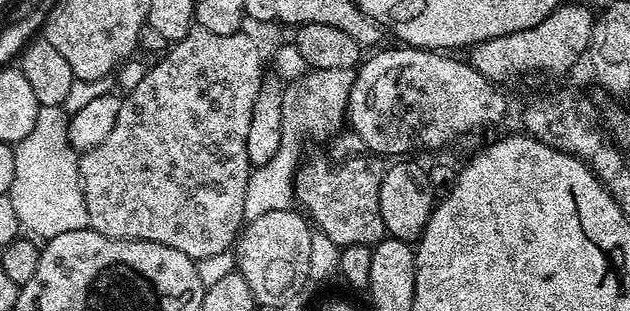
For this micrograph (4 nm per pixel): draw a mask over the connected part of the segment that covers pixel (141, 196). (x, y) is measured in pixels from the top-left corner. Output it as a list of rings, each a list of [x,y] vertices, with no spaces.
[[[193,27],[183,40],[175,40],[169,45],[168,51],[161,57],[159,64],[154,64],[142,76],[142,81],[124,96],[120,110],[116,114],[116,126],[112,126],[112,134],[104,138],[98,148],[85,149],[78,156],[78,178],[84,194],[84,202],[88,210],[90,227],[95,232],[111,236],[117,240],[147,240],[160,242],[164,246],[172,246],[172,250],[180,250],[180,254],[188,254],[195,262],[210,256],[210,220],[206,220],[206,208],[202,208],[202,216],[198,216],[198,204],[194,204],[194,188],[202,192],[206,184],[206,176],[210,176],[210,152],[214,148],[242,148],[242,136],[248,138],[248,126],[252,122],[254,103],[258,97],[258,87],[262,85],[264,71],[262,72],[262,52],[252,37],[246,36],[245,31],[236,34],[212,34],[212,30]]]

